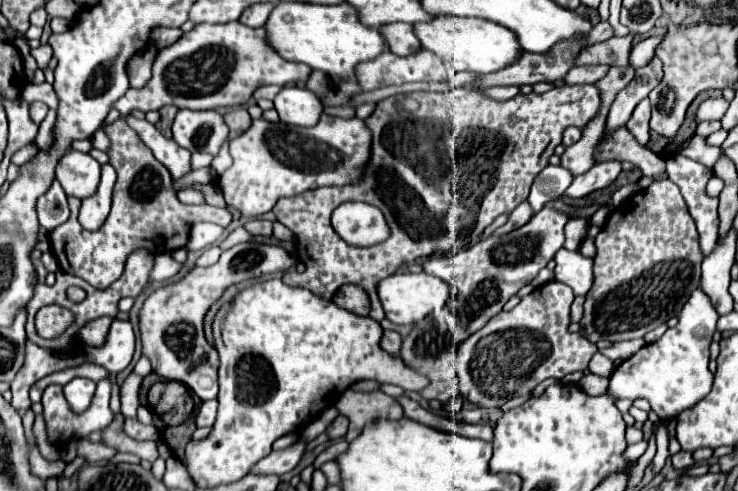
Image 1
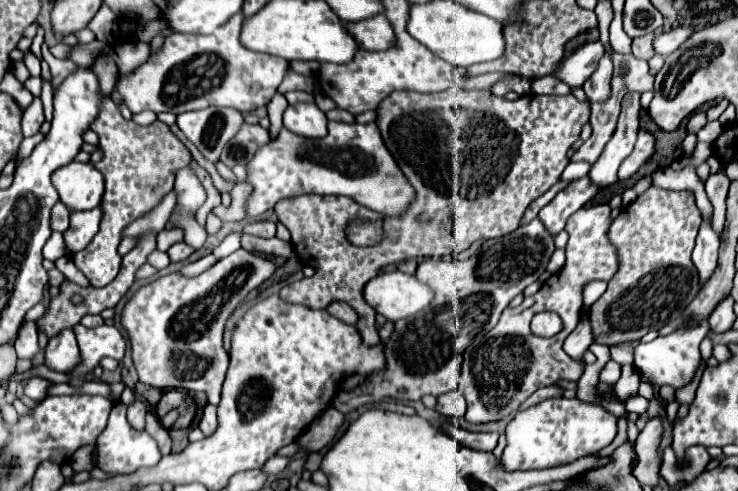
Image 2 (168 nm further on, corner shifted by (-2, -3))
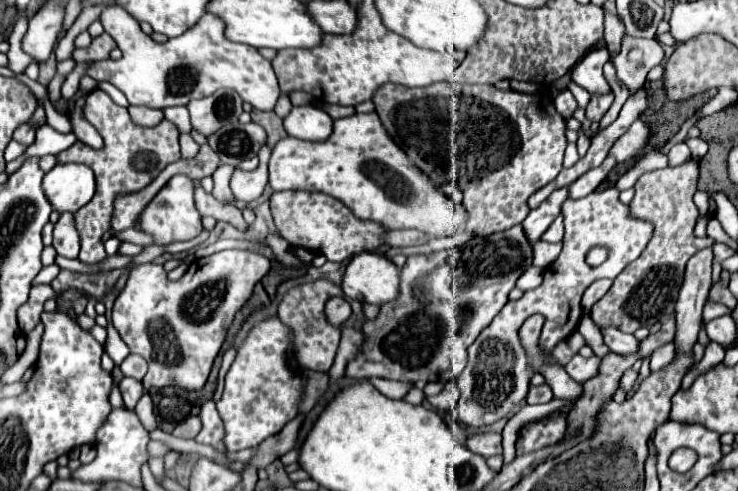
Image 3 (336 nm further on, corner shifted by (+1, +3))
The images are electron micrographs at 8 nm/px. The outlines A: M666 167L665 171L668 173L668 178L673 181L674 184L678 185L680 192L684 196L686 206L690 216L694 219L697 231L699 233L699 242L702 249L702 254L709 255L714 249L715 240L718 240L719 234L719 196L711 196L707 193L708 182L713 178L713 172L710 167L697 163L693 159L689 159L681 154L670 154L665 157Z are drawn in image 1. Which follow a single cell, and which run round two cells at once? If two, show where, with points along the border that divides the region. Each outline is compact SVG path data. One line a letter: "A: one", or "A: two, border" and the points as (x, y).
A: one

